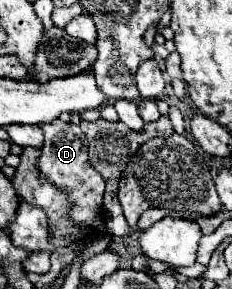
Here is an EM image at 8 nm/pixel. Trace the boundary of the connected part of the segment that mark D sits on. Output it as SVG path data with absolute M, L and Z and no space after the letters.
M55 120L51 124L41 124L41 130L45 134L43 148L39 150L41 156L37 160L37 170L39 174L47 176L51 184L61 188L67 194L67 200L71 200L69 216L73 222L87 224L91 228L99 226L99 232L105 230L105 222L99 218L99 206L103 202L103 192L105 192L105 180L91 168L87 162L87 138L81 132L77 124Z

